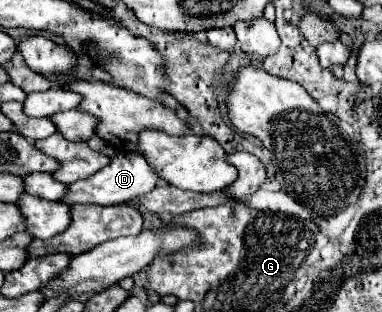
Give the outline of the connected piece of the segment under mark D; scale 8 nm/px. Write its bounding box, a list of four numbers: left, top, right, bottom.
[62,152,160,206]

